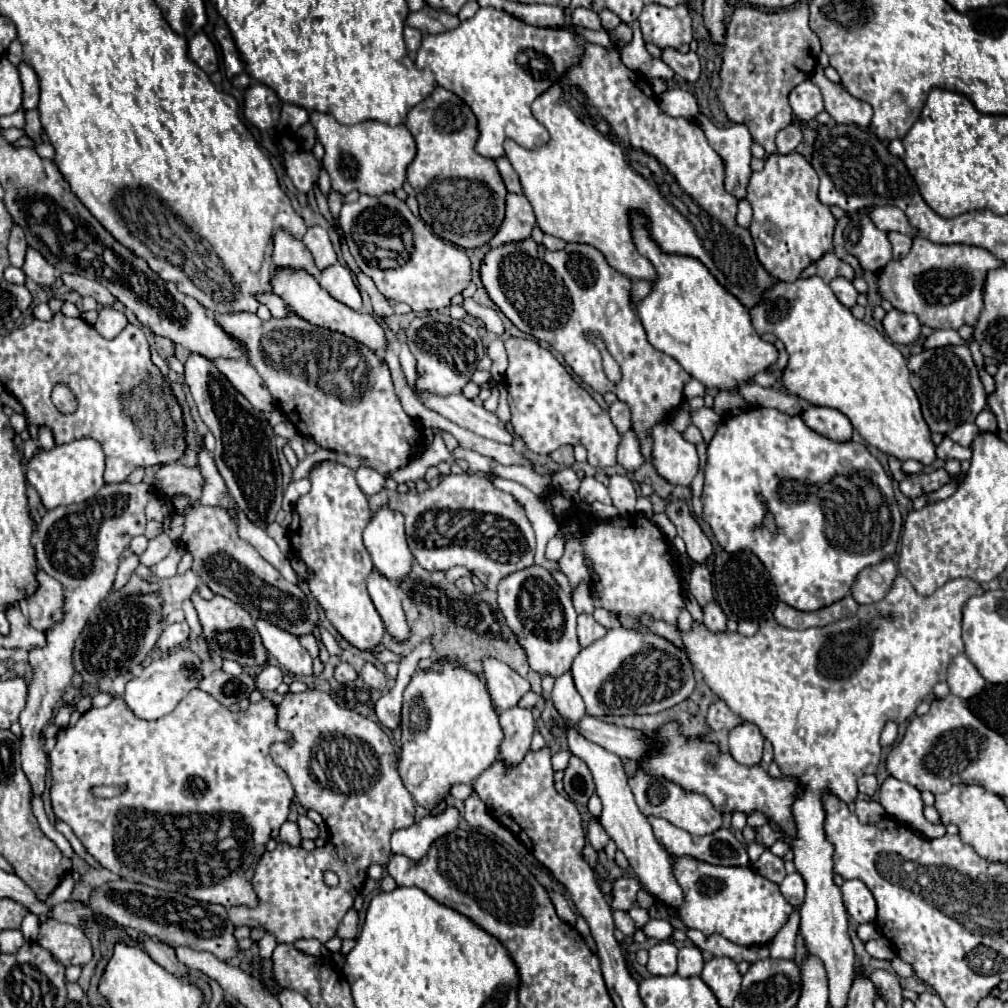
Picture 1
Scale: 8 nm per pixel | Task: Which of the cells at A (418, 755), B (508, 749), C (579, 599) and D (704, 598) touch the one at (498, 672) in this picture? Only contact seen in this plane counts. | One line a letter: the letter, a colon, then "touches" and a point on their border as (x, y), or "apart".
A: touches (489, 692)
B: touches (508, 709)
C: apart
D: apart

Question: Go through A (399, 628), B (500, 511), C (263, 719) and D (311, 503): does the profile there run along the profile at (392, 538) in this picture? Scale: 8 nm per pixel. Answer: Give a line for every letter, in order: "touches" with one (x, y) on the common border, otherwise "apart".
A: touches (385, 575)
B: touches (404, 529)
C: apart
D: touches (364, 542)

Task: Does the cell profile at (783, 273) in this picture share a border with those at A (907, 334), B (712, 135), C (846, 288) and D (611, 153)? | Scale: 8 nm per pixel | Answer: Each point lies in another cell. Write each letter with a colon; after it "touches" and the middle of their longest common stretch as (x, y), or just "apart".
A: apart
B: touches (747, 183)
C: apart
D: touches (757, 256)

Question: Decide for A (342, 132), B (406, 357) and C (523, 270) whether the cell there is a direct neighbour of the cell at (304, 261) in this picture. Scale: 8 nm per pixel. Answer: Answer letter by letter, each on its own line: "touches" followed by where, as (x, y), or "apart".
A: apart
B: apart
C: apart

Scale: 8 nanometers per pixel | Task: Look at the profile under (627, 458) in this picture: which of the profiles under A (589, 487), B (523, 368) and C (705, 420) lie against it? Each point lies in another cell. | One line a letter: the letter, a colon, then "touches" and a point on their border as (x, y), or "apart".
A: apart
B: touches (616, 449)
C: apart

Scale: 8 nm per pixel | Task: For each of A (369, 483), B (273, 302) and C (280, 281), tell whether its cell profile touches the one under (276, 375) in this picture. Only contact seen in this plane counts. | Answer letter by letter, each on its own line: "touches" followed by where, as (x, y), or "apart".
A: touches (375, 469)
B: touches (283, 317)
C: touches (340, 333)

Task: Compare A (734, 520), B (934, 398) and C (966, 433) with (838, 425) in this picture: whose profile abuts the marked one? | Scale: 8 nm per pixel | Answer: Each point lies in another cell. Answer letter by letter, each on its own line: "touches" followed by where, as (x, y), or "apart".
A: touches (820, 433)
B: apart
C: apart

